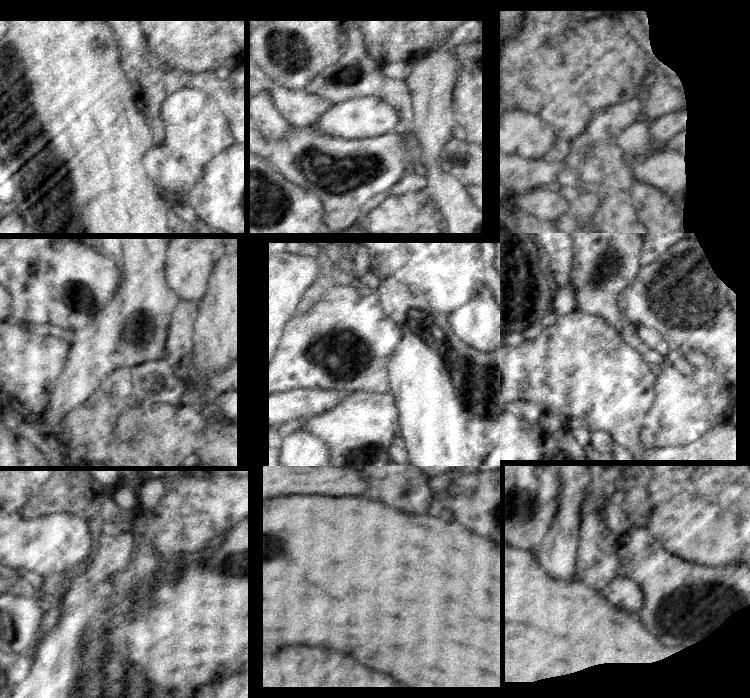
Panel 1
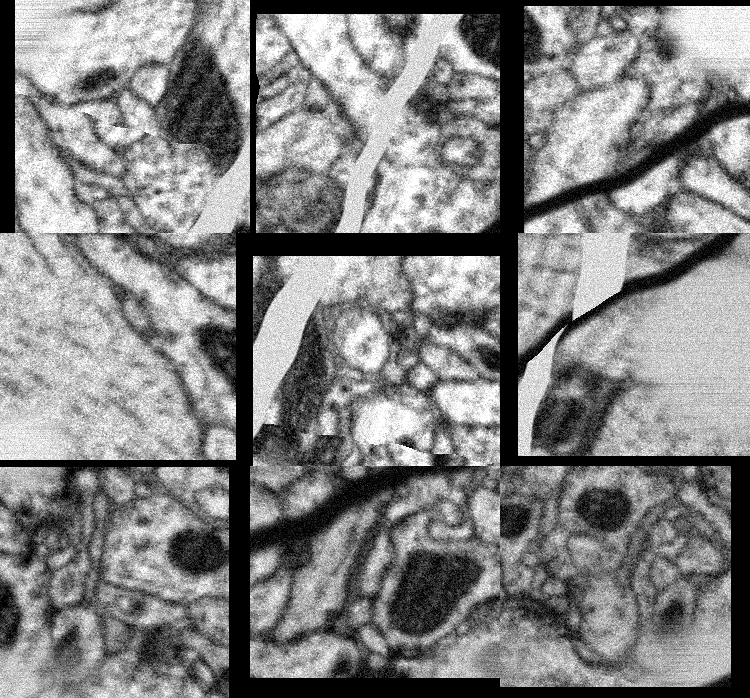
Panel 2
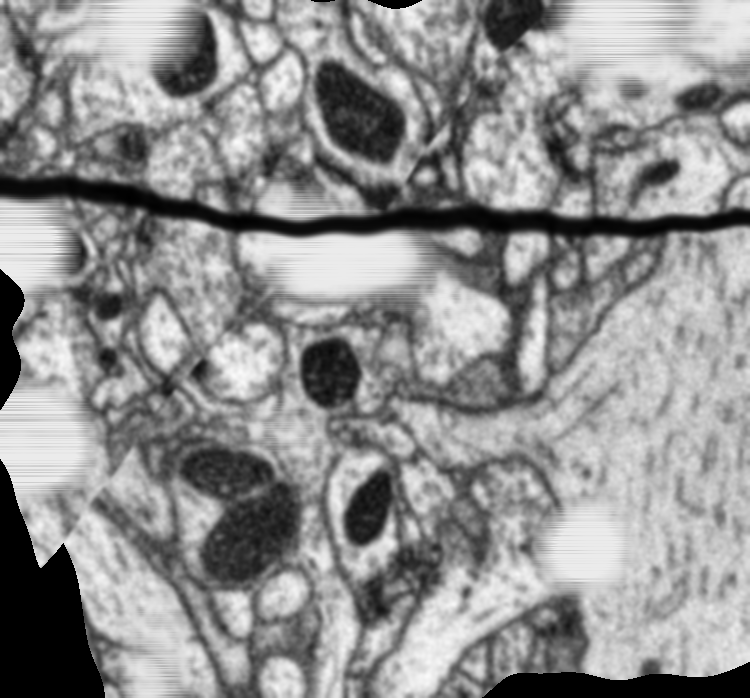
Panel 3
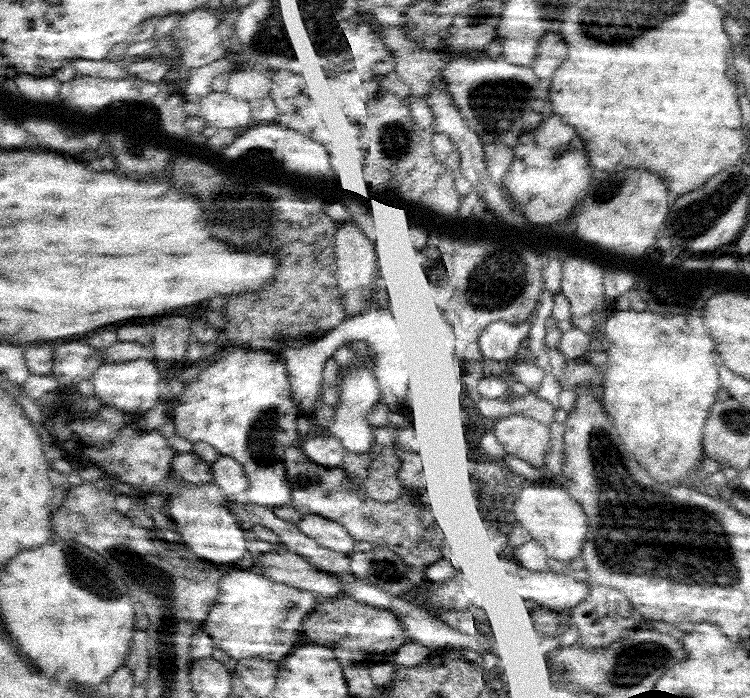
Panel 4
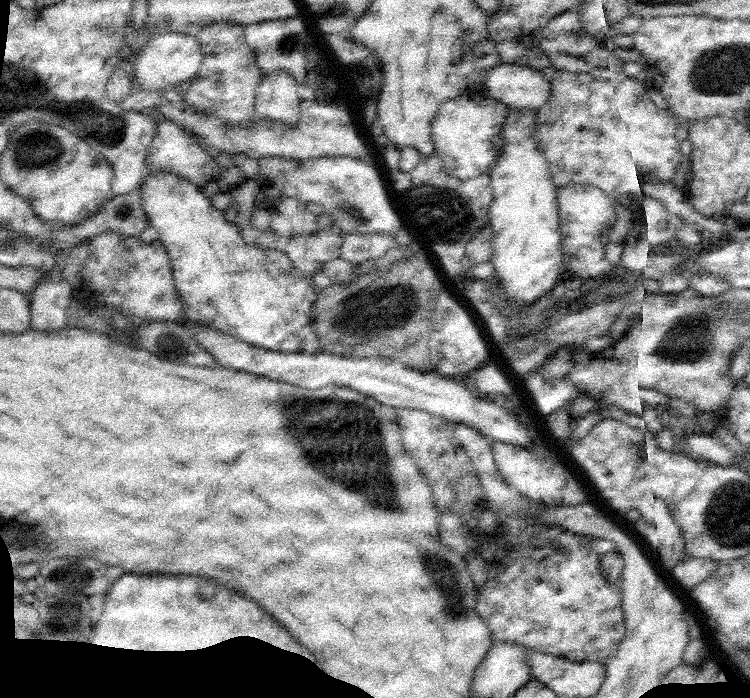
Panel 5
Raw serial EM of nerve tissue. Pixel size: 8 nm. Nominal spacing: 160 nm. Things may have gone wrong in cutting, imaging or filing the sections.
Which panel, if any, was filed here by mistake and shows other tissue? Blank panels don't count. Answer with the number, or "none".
4

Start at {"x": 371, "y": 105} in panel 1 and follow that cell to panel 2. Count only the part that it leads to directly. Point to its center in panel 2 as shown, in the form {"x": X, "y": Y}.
{"x": 483, "y": 403}

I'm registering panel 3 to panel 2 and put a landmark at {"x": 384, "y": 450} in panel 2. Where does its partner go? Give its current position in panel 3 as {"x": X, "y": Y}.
{"x": 252, "y": 411}

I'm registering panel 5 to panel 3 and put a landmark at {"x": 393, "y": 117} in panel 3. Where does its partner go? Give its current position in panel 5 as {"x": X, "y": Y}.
{"x": 700, "y": 364}

